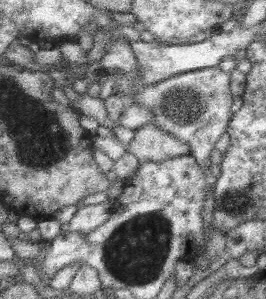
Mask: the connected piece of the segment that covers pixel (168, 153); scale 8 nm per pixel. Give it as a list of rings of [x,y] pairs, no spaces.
[[[153,121],[135,131],[128,151],[135,154],[142,164],[166,162],[180,155],[192,155],[191,144],[180,142],[171,133],[160,130]]]

